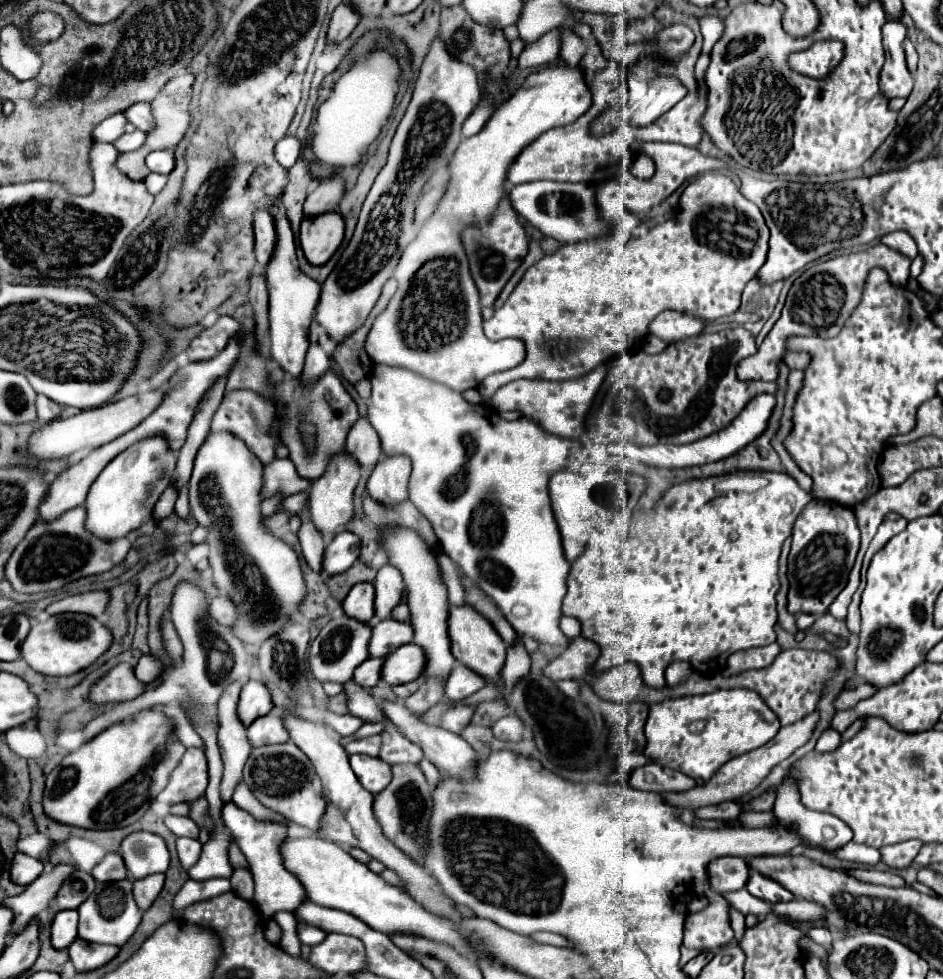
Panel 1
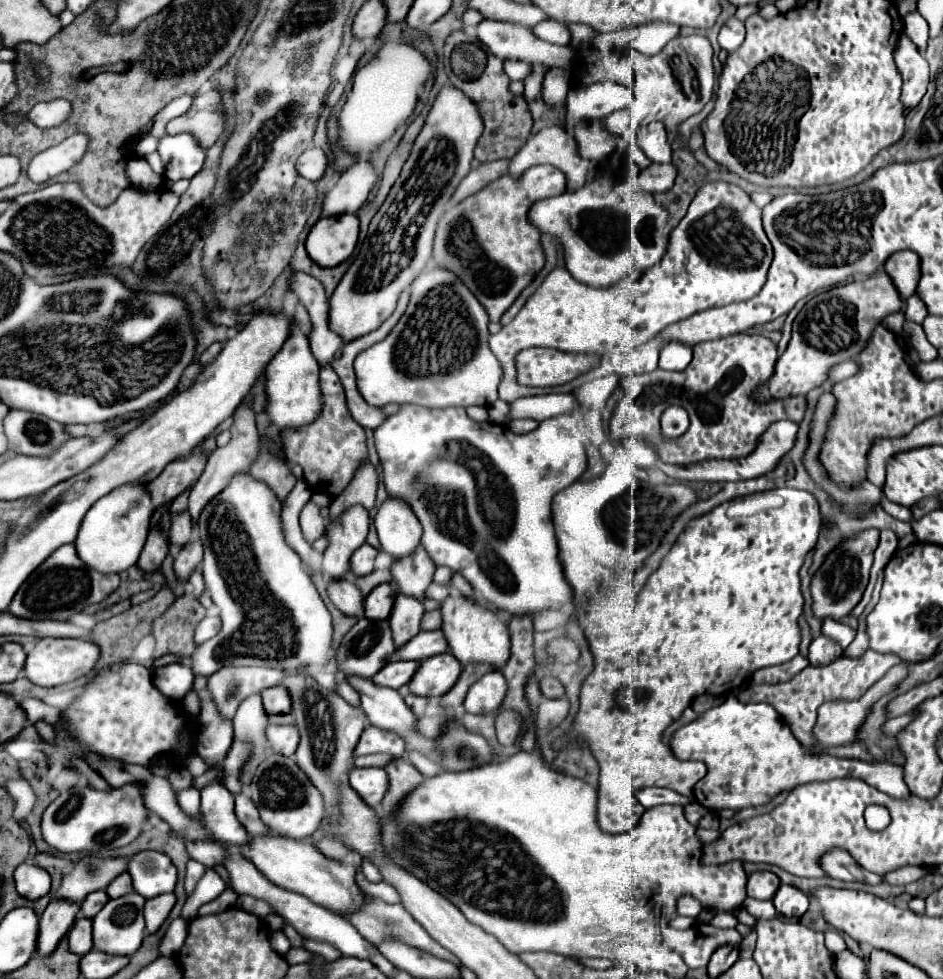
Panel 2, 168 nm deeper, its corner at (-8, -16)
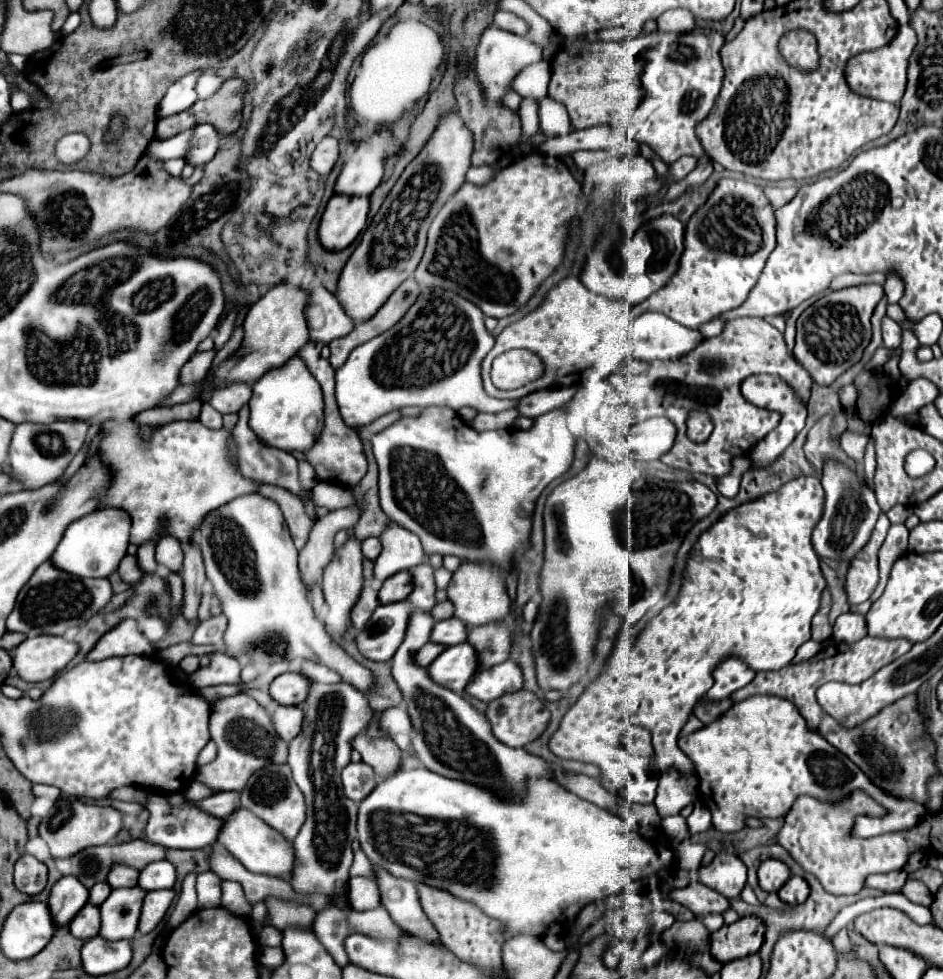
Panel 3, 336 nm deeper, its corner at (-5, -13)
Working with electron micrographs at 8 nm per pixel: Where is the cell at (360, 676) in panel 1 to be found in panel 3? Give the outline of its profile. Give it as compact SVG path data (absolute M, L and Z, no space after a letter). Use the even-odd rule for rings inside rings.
M426 643L418 653L416 653L416 659L414 659L414 663L418 663L418 665L424 665L424 667L428 667L440 653L444 651L444 647L442 645L434 645L434 643Z

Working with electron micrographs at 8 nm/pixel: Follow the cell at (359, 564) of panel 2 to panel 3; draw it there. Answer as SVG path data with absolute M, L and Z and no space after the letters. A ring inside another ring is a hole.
M370 537L370 539L364 539L362 541L362 553L364 553L364 557L366 559L370 559L370 561L374 561L378 555L380 555L380 541L378 541L378 537Z

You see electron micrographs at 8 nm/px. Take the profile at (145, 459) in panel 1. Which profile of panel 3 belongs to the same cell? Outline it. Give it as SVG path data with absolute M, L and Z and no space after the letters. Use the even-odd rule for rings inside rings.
M100 507L86 517L70 523L60 545L50 557L58 569L78 577L108 577L114 573L130 545L130 515L124 509Z

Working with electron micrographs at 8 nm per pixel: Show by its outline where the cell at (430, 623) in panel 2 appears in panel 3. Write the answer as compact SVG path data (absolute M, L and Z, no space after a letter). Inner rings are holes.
M450 601L436 603L434 609L430 611L430 615L432 615L436 621L440 621L440 619L448 619L448 617L452 617L452 613L454 613L454 607L452 607Z

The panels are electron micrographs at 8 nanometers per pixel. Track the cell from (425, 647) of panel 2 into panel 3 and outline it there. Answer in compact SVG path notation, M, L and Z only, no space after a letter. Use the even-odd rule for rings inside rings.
M454 617L438 621L430 633L430 641L446 645L446 647L464 643L466 641L466 627L462 621L456 621Z

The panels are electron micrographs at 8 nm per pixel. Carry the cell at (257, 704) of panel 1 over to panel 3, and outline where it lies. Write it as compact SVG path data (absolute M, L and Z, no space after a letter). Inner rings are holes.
M300 673L278 675L270 683L270 697L280 705L300 705L308 693L308 679Z

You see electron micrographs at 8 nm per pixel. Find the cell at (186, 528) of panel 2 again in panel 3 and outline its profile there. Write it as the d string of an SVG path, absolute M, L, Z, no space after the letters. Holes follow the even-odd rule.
M162 537L156 545L156 561L166 565L170 571L180 573L182 567L182 545L178 545L176 537Z

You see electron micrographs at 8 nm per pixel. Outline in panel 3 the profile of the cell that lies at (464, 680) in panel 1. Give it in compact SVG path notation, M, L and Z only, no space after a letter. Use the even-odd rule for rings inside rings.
M504 661L502 665L494 665L492 669L478 673L466 685L466 693L484 703L490 703L504 693L514 693L518 689L522 689L522 671L512 661Z

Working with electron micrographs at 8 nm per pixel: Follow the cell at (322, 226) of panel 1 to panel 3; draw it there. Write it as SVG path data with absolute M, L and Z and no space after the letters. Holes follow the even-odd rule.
M334 195L320 219L318 239L326 249L346 249L366 225L368 197Z

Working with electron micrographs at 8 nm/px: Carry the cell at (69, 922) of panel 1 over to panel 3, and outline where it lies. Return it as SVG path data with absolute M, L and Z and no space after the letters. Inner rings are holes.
M90 903L82 911L78 911L78 915L70 923L70 933L74 933L74 937L82 941L96 937L98 929L100 929L100 913L98 913L98 907Z

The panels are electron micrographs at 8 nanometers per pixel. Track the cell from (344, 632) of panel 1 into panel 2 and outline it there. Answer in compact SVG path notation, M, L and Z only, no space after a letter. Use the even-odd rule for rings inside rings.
M361 618L343 638L337 650L337 670L341 674L375 676L393 660L397 646L391 636L389 620Z

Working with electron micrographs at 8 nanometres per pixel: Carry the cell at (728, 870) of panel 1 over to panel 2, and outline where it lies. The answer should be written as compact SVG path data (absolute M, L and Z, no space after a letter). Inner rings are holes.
M753 872L747 882L747 896L757 900L771 900L781 880L773 872Z

